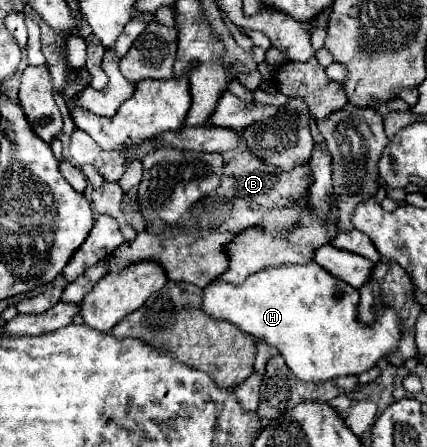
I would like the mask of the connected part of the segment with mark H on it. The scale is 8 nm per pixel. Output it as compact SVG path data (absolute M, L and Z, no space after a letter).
M284 264L278 268L264 268L244 280L240 286L226 282L212 282L204 288L202 310L216 320L228 320L240 330L254 338L264 338L268 344L278 348L288 368L306 382L324 382L336 376L368 372L396 350L402 334L400 314L394 308L376 308L376 320L372 324L360 324L358 320L358 290L342 280L330 276L322 266L308 264Z

